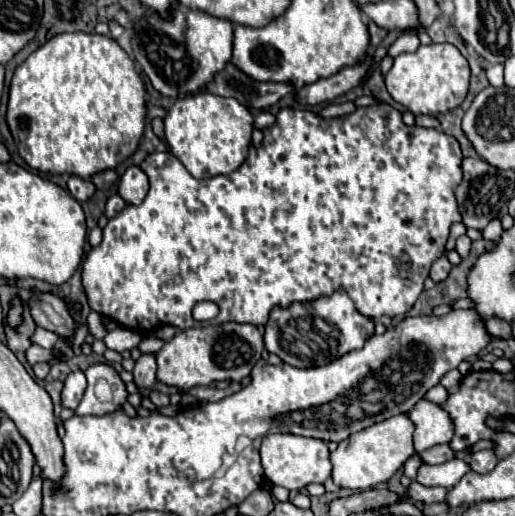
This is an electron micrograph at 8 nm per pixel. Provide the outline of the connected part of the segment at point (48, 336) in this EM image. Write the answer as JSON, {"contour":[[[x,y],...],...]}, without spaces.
{"contour":[[[38,328],[34,334],[34,342],[42,348],[54,348],[56,340],[58,340],[58,334],[52,330],[46,330],[46,328]]]}

